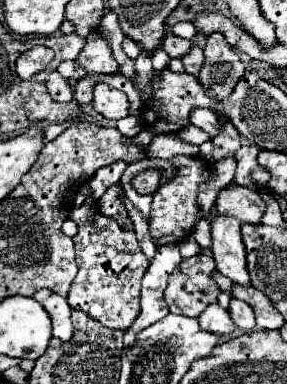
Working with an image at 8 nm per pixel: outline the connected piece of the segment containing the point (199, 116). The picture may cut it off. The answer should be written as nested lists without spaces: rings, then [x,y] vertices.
[[[197,108],[197,110],[193,110],[191,120],[193,120],[193,124],[195,124],[195,126],[199,126],[199,128],[201,128],[201,130],[205,130],[205,132],[209,132],[211,136],[215,136],[215,134],[217,134],[219,124],[217,124],[217,116],[213,114],[213,110]]]

